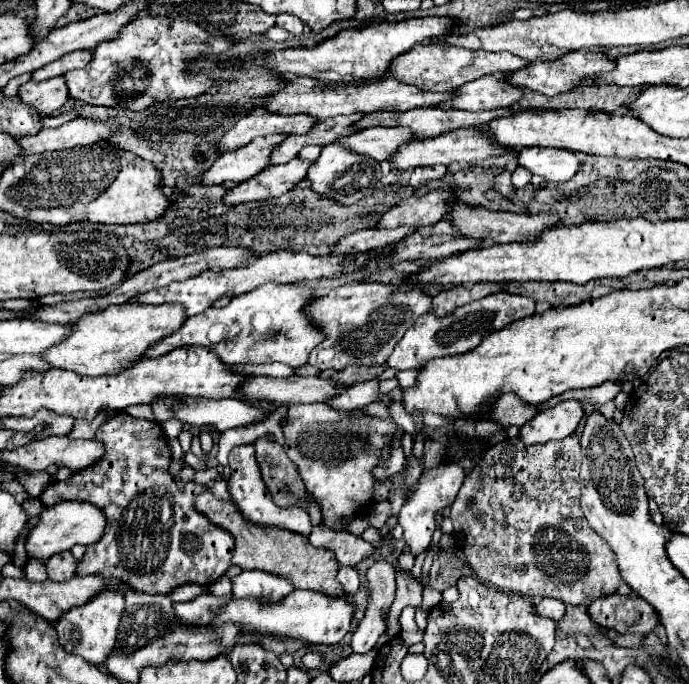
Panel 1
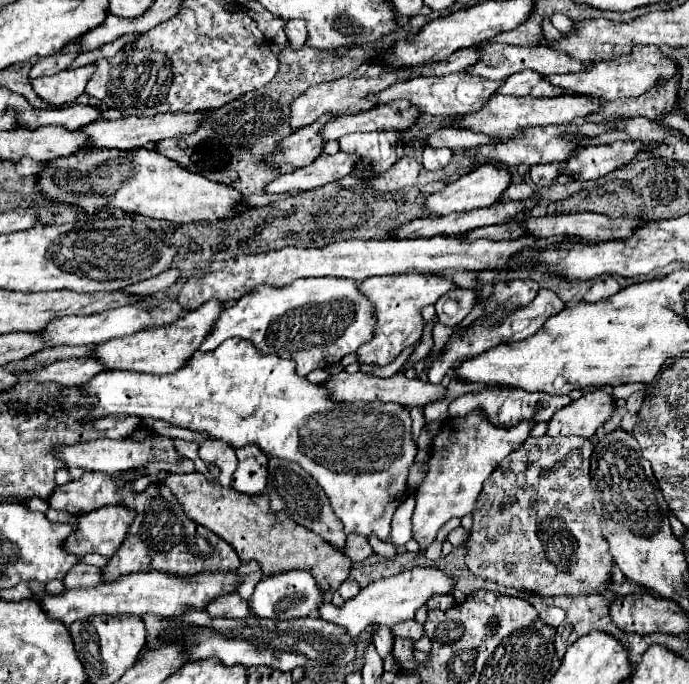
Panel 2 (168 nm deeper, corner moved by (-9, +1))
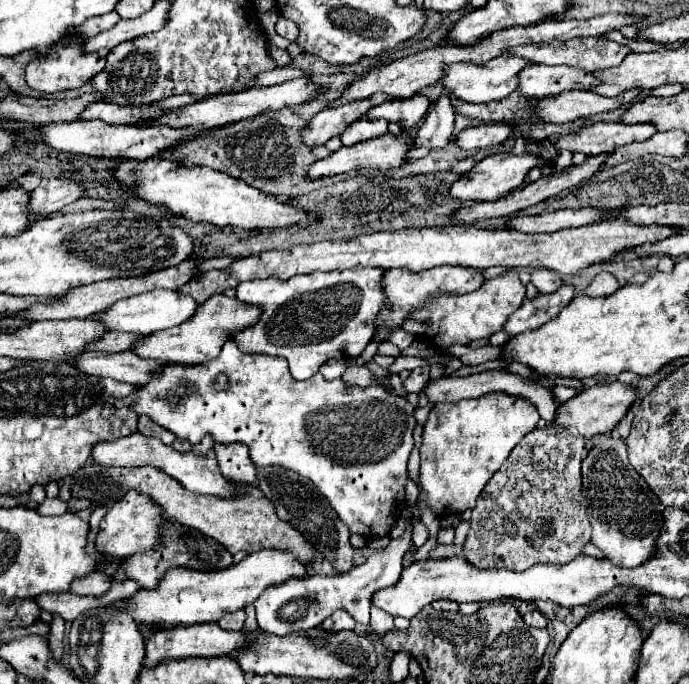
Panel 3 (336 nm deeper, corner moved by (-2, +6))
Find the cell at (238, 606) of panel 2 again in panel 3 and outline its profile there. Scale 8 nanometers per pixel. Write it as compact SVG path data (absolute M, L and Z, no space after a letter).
M240 611L240 615L232 613L232 615L228 615L226 619L220 619L220 621L218 621L218 625L220 625L222 629L242 631L242 629L244 629L244 611Z

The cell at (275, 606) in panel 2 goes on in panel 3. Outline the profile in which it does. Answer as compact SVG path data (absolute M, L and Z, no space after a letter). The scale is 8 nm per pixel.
M406 507L404 515L408 517L408 527L406 531L398 537L392 539L390 545L382 551L376 551L374 555L368 557L368 561L360 567L354 567L346 575L338 577L326 577L326 575L312 575L306 581L286 581L286 585L276 585L274 589L268 589L254 601L256 607L256 617L258 617L258 629L270 635L290 635L298 631L308 631L314 627L320 627L326 617L330 617L334 611L342 609L350 617L354 617L356 623L368 623L370 621L370 599L372 595L382 589L398 583L400 573L404 569L402 559L408 549L412 549L412 507Z

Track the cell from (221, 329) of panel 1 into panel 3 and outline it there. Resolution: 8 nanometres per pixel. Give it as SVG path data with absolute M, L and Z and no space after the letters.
M364 267L364 269L330 271L330 273L314 271L310 275L292 277L288 281L278 281L278 279L242 281L242 285L238 285L236 289L238 291L236 297L244 303L262 305L264 311L258 325L254 325L254 329L244 329L242 333L236 333L234 341L238 341L238 347L250 355L260 353L260 355L284 357L290 365L290 373L296 379L310 379L330 359L344 359L344 361L356 359L374 337L378 313L392 307L382 287L384 273L386 269L380 269L380 267Z

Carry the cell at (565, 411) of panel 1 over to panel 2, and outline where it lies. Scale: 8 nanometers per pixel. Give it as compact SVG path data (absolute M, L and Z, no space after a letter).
M593 390L579 400L573 400L569 406L557 410L547 422L547 436L581 436L591 438L595 430L613 414L615 398L607 396L601 390Z

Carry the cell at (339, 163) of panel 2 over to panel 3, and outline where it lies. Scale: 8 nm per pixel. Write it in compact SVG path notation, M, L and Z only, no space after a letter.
M402 131L400 135L392 135L386 133L382 137L370 139L370 141L362 141L358 145L352 147L340 147L338 151L334 151L332 155L316 161L310 167L310 177L318 179L318 177L334 177L346 171L358 171L358 169L396 169L400 165L404 165L408 161L408 151L414 147L414 137L410 137L406 131Z

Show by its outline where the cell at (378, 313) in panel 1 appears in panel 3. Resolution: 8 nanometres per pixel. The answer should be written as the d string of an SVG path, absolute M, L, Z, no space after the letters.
M432 267L432 269L426 269L426 271L410 271L410 269L388 269L386 275L384 275L384 289L388 293L388 299L390 303L394 305L390 311L382 311L378 315L378 329L376 329L376 335L374 335L374 341L386 341L388 335L392 331L396 331L400 327L400 323L404 319L410 317L410 313L414 313L414 309L418 305L422 305L422 301L426 301L426 297L434 295L434 293L470 293L470 291L476 291L482 283L484 283L484 275L482 271L476 271L476 269L468 269L468 267Z

